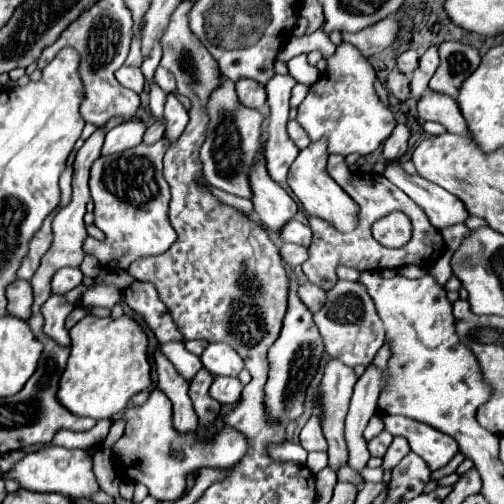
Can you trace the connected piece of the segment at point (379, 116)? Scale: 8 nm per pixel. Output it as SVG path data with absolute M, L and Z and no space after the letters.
M340 42L336 52L326 58L326 70L316 84L310 86L308 96L298 108L298 122L312 140L328 138L328 152L348 156L358 152L362 156L372 154L394 130L396 120L392 112L380 102L376 90L376 72L368 58L354 50L352 44Z

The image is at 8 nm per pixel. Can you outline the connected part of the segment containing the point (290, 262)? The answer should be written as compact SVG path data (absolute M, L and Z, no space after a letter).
M282 244L280 246L280 254L282 254L284 264L294 268L294 266L300 266L308 258L308 248L294 246L294 244Z

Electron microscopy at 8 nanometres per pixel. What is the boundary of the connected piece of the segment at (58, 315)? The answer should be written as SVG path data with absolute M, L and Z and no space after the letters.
M50 294L50 298L42 304L42 314L44 314L44 334L54 338L58 344L68 344L68 330L64 328L66 316L74 310L72 304L68 304L66 296L62 294Z

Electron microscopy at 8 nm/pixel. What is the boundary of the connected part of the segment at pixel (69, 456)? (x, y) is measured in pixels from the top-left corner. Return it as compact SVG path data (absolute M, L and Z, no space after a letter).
M50 446L32 454L26 454L20 462L16 462L6 474L2 474L2 480L16 480L20 488L30 492L56 492L70 496L74 500L78 498L90 498L90 494L98 492L98 482L92 472L92 458L86 450L68 450Z

